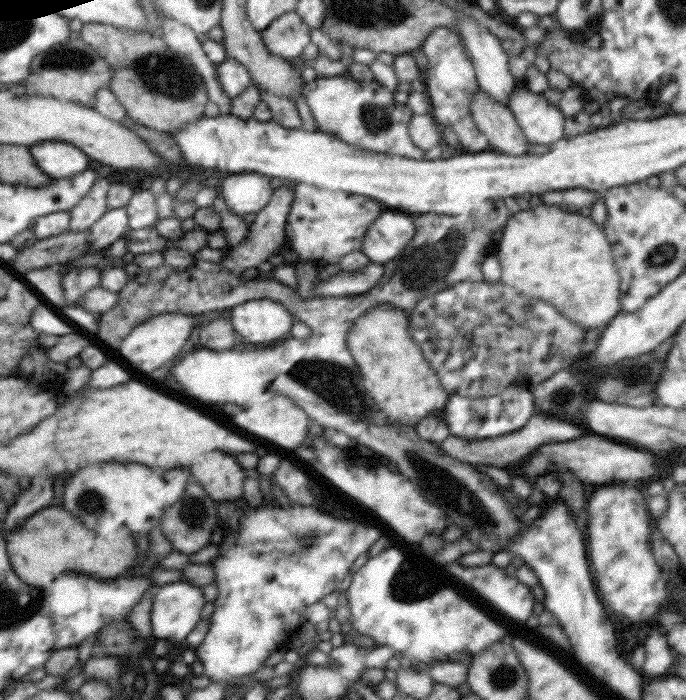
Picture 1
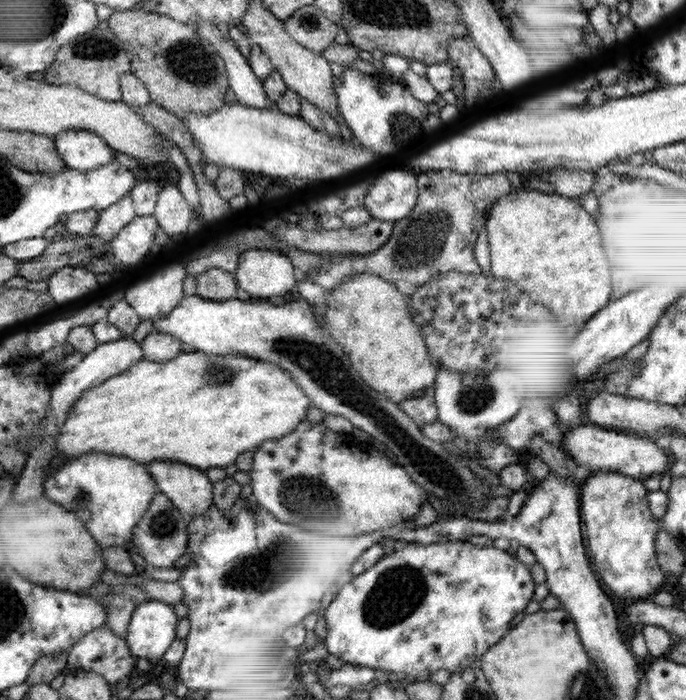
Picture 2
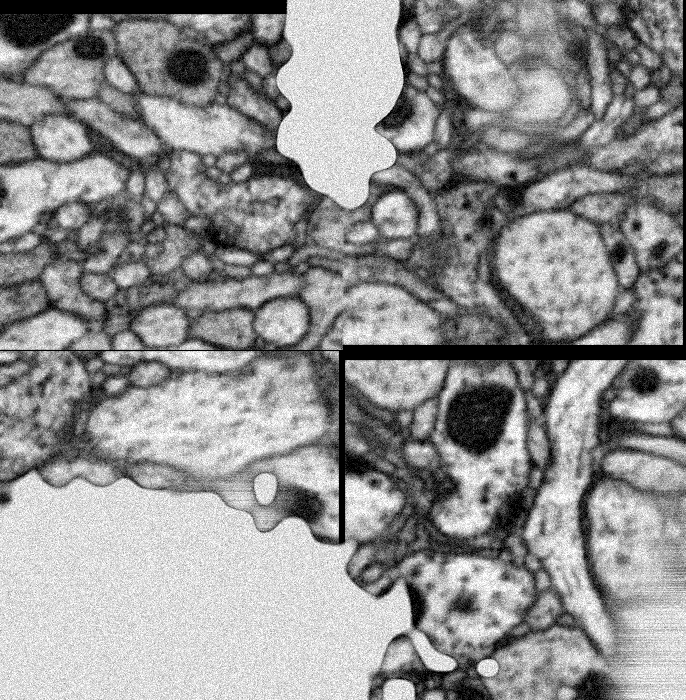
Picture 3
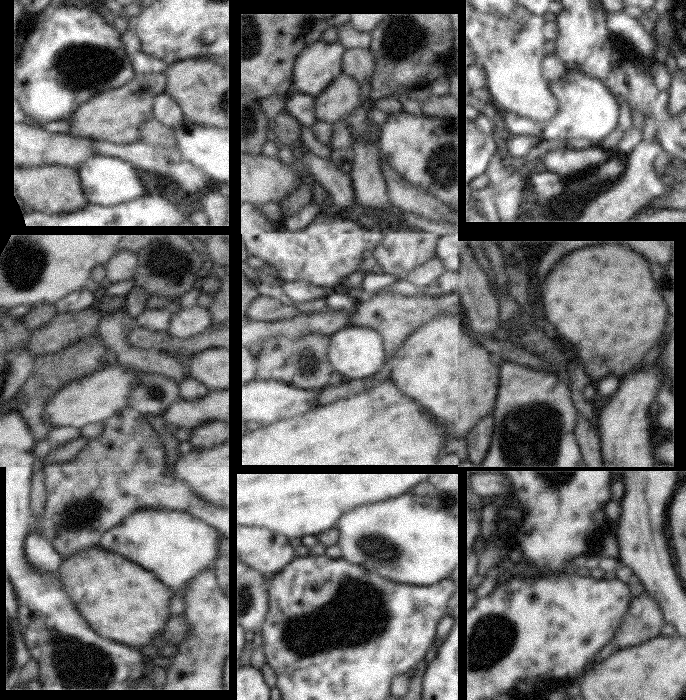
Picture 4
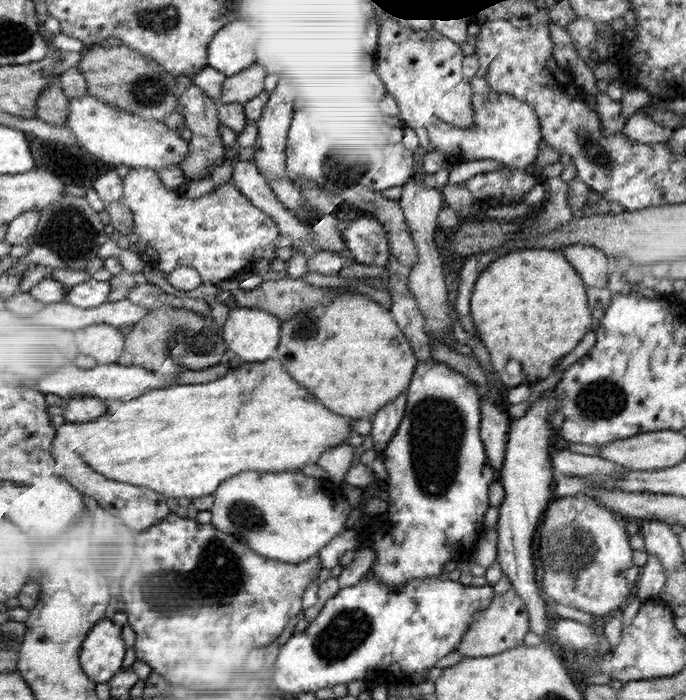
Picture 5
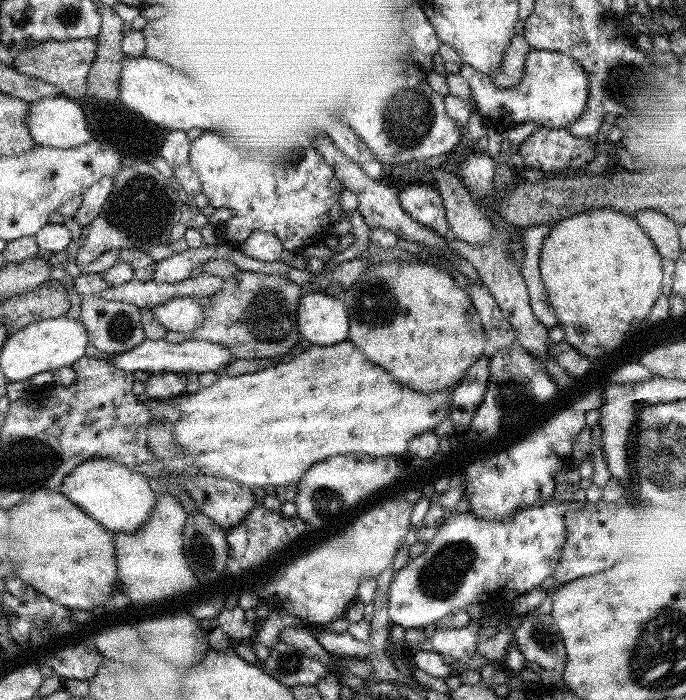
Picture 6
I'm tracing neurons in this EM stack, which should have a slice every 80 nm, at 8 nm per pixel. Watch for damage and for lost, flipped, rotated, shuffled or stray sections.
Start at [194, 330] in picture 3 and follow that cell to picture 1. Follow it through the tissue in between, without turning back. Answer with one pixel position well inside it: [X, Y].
[216, 334]

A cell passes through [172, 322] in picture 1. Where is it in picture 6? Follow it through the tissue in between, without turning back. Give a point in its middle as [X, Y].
[182, 315]

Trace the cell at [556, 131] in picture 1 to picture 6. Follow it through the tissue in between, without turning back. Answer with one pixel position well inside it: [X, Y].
[556, 87]

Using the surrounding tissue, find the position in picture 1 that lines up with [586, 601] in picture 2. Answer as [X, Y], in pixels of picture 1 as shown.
[585, 617]

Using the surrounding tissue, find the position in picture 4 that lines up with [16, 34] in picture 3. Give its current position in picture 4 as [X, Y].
[63, 84]

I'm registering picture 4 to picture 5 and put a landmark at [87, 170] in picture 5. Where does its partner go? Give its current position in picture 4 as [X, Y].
[189, 189]

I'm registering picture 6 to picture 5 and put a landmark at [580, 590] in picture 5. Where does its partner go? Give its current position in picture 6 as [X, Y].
[685, 499]

